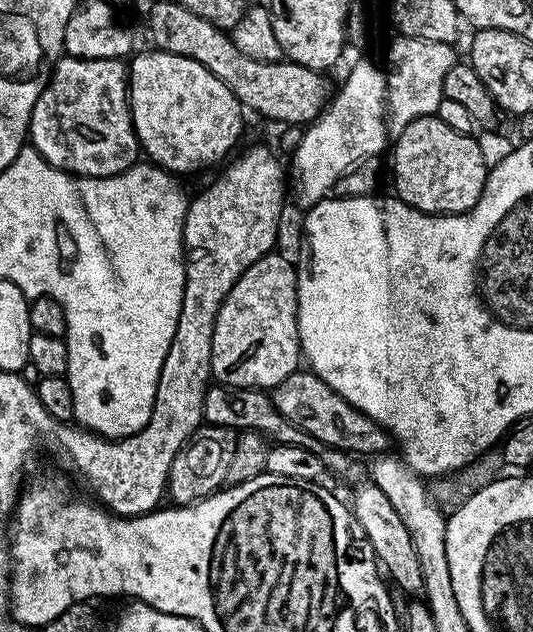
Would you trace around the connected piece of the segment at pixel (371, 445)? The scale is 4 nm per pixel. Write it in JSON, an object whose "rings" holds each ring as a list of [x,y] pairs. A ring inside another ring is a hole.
{"rings":[[[299,368],[284,380],[280,380],[280,384],[273,387],[272,401],[281,421],[291,422],[297,430],[312,436],[323,447],[340,450],[351,456],[382,456],[392,446],[392,439],[383,426],[364,416],[352,404],[348,404],[348,400],[328,388],[328,384],[324,384],[324,380],[317,378],[309,369]]]}

